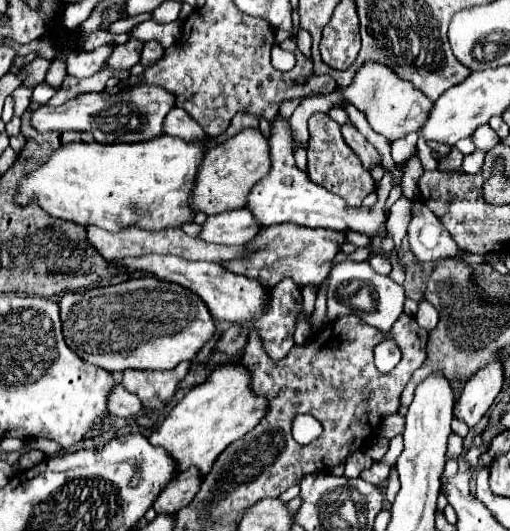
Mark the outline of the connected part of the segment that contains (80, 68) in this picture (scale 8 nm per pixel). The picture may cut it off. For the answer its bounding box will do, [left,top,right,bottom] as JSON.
[67,44,111,78]

